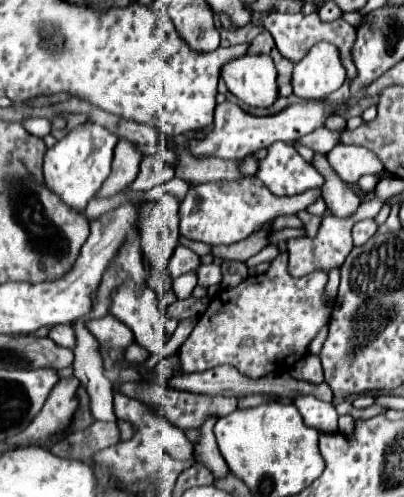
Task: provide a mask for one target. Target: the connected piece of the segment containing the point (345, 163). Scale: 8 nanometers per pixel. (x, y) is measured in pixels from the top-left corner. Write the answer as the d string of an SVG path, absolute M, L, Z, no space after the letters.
M336 145L328 153L328 161L348 185L356 183L362 175L378 175L380 171L384 171L380 159L370 149L358 145Z

